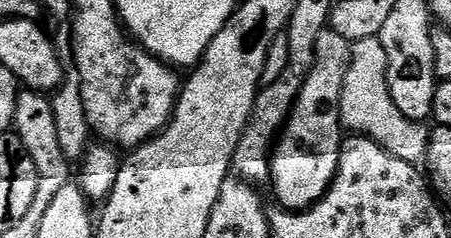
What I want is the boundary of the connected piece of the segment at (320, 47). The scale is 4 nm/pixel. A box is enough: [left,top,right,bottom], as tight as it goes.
[270,28,353,212]

